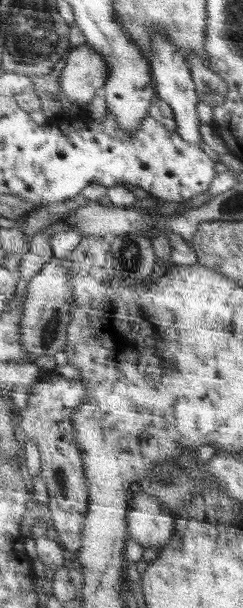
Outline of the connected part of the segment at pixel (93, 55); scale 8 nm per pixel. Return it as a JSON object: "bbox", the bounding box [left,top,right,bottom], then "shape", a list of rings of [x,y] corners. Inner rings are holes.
{"bbox":[61,44,110,112],"shape":[[[89,44],[73,49],[66,58],[68,64],[61,76],[62,89],[71,102],[82,105],[83,112],[84,107],[91,103],[91,99],[95,99],[95,94],[103,92],[110,79],[110,65],[106,58]]]}

